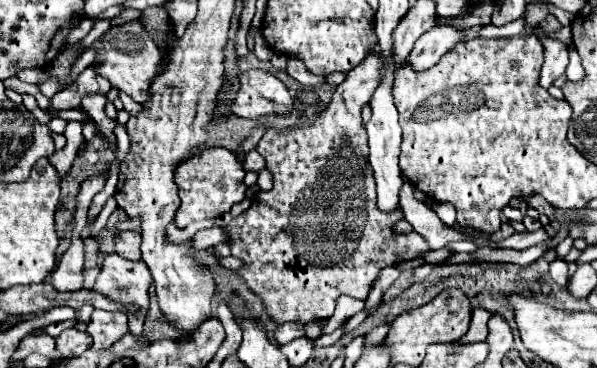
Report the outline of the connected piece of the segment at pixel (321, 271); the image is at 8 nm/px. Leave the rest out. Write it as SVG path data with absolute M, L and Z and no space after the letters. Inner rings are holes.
M377 54L365 58L347 74L347 80L337 86L331 102L309 126L297 126L285 132L265 132L257 144L257 152L267 160L267 168L273 172L273 188L269 192L255 192L249 210L223 228L229 236L231 256L243 262L237 270L239 276L249 290L261 298L267 316L277 324L307 324L311 320L329 318L333 316L337 296L347 294L365 300L373 280L383 268L425 256L425 252L431 250L419 234L393 232L393 226L403 218L401 208L395 208L393 212L381 212L377 208L375 178L369 168L367 132L361 122L361 108L377 88L379 70L381 58Z

